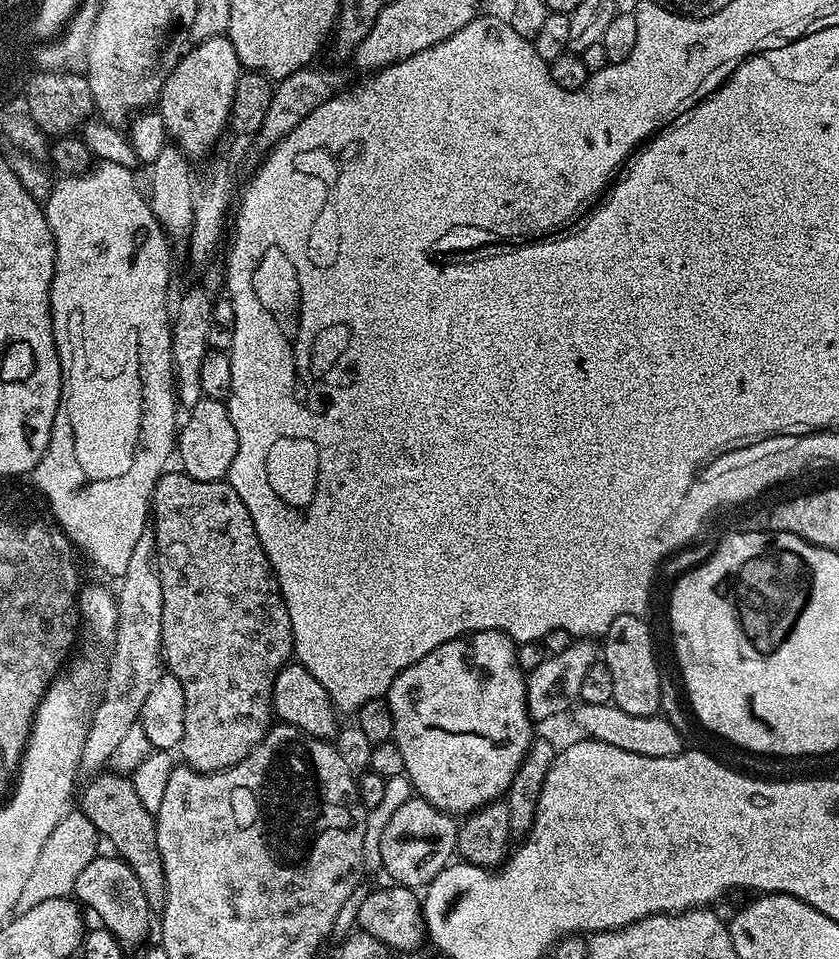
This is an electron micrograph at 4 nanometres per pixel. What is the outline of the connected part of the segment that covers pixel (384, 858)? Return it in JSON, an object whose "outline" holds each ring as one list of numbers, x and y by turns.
{"outline":[[413,798,402,802,394,814,390,814,390,822,386,822,386,830,382,830,380,839,380,863,383,871,388,871,397,885,420,890,431,884,432,879,453,863,457,855,456,830,458,820,455,815,443,812,428,800]]}

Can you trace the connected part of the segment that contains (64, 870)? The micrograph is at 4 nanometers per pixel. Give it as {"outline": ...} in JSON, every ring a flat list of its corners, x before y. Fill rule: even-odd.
{"outline":[[69,811,67,816,62,817,58,826,54,826,54,834,46,838,46,846,40,855,40,863,30,874,22,890,20,900,16,904,16,912,30,910,30,906,38,906,38,902,50,898,71,897,78,882,78,874,82,874,82,870,86,870,86,866,90,866,90,862,98,855,95,839,97,840,97,837,94,835,92,823,83,819,79,811]]}

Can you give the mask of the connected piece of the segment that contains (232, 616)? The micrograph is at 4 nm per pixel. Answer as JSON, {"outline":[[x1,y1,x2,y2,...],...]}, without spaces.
{"outline":[[182,470,165,471,152,491,150,503,150,527,156,532,156,570,161,578,162,586,162,660,167,671,178,682,182,682,182,694,186,694,186,730,182,734,179,755,184,755,183,763,196,772,221,772,246,758,254,746,262,742,269,728,274,724,274,709,272,707,272,691,274,690,274,678,284,669,294,656,292,643,292,623,290,622,290,610,284,601,284,595,280,593,280,583,276,581,276,575,272,564,268,560,266,550,258,538,258,530,254,530,254,518,250,518,250,510,246,510,246,502,238,498,238,490,227,479,214,482,202,482,198,478,190,478]]}

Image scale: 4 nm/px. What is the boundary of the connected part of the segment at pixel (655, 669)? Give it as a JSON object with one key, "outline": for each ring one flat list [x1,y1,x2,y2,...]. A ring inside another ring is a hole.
{"outline":[[622,614,610,622,608,631,602,637,602,663,614,677,614,698,616,707,626,710,626,714,654,716,661,711,660,699,664,692,660,689,660,668,656,665,656,644,648,629,644,616]]}

